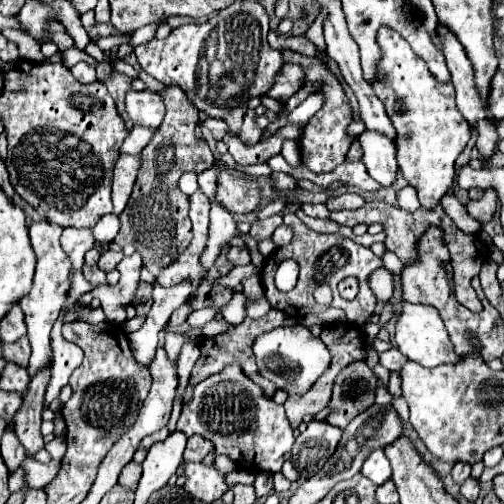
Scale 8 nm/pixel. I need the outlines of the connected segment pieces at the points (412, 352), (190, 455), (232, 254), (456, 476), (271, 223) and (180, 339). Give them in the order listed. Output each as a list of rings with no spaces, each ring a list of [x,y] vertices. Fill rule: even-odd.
[[[402,302],[402,314],[396,322],[396,336],[394,336],[398,350],[408,356],[408,360],[418,362],[422,366],[440,366],[440,364],[454,364],[458,362],[458,356],[452,352],[452,342],[446,334],[446,328],[442,324],[442,318],[434,306],[426,304],[412,304]]]
[[[190,436],[186,450],[184,450],[184,460],[186,462],[200,462],[208,452],[214,450],[214,444],[202,436]]]
[[[230,246],[230,248],[228,248],[226,258],[228,258],[232,264],[248,264],[248,262],[250,262],[250,254],[248,254],[248,250],[244,250],[244,248],[236,248],[236,246]]]
[[[456,462],[454,468],[452,468],[452,480],[454,480],[456,484],[462,484],[468,476],[470,476],[470,464]]]
[[[276,214],[276,216],[270,216],[270,218],[266,218],[266,220],[260,220],[260,222],[252,224],[248,236],[258,244],[258,242],[262,242],[262,240],[266,240],[266,238],[272,238],[272,232],[274,232],[278,226],[282,226],[282,214]]]
[[[165,331],[164,349],[174,365],[177,365],[177,360],[179,358],[182,346],[188,341],[190,341],[190,339],[188,339],[184,335]]]

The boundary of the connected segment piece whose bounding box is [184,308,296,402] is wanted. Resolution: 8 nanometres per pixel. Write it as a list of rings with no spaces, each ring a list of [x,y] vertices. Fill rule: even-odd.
[[[272,308],[264,318],[258,318],[258,320],[246,318],[242,324],[236,326],[236,330],[232,330],[232,332],[228,332],[228,334],[220,334],[220,336],[212,336],[212,338],[202,338],[200,344],[198,344],[198,348],[200,348],[202,354],[200,354],[200,358],[196,360],[194,368],[192,368],[192,376],[190,376],[188,386],[186,386],[186,392],[184,392],[184,402],[190,402],[192,392],[194,392],[194,388],[196,388],[198,382],[202,382],[202,380],[206,380],[208,376],[224,370],[224,368],[230,366],[230,364],[238,364],[238,366],[244,370],[244,374],[264,390],[264,396],[266,396],[266,398],[272,398],[274,392],[276,392],[276,386],[274,386],[272,382],[266,382],[266,380],[258,374],[256,362],[254,362],[254,354],[252,354],[252,344],[254,344],[254,340],[256,340],[260,334],[270,332],[270,330],[274,330],[274,328],[278,328],[278,326],[284,326],[284,324],[286,324],[286,326],[288,326],[288,324],[294,324],[294,322],[296,322],[296,320],[290,318],[288,314],[282,314],[282,310],[274,310],[274,308]]]

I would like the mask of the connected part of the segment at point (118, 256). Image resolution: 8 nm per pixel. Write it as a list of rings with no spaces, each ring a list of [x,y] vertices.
[[[108,250],[104,254],[100,254],[100,260],[98,260],[98,268],[104,270],[104,272],[110,272],[116,268],[116,260],[122,260],[124,254],[122,252],[114,252],[114,250]]]

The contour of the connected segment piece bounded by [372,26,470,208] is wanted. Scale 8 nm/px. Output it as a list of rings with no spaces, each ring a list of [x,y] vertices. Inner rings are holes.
[[[382,26],[376,42],[380,46],[378,78],[372,84],[374,94],[384,102],[398,134],[398,166],[410,186],[416,188],[420,204],[434,208],[448,192],[454,180],[454,162],[470,140],[470,126],[454,102],[454,86],[438,82],[426,62],[416,56],[410,44],[392,28]]]

